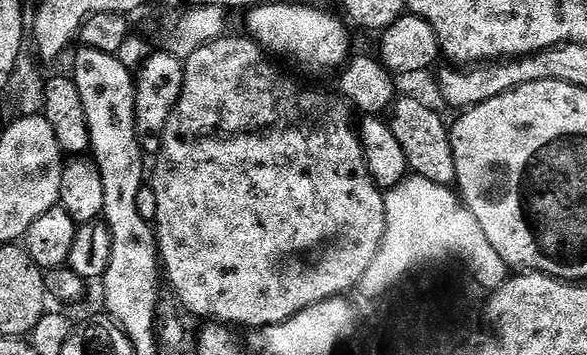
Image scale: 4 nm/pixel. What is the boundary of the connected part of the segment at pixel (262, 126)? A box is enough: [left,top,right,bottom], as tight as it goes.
[149,37,385,329]

